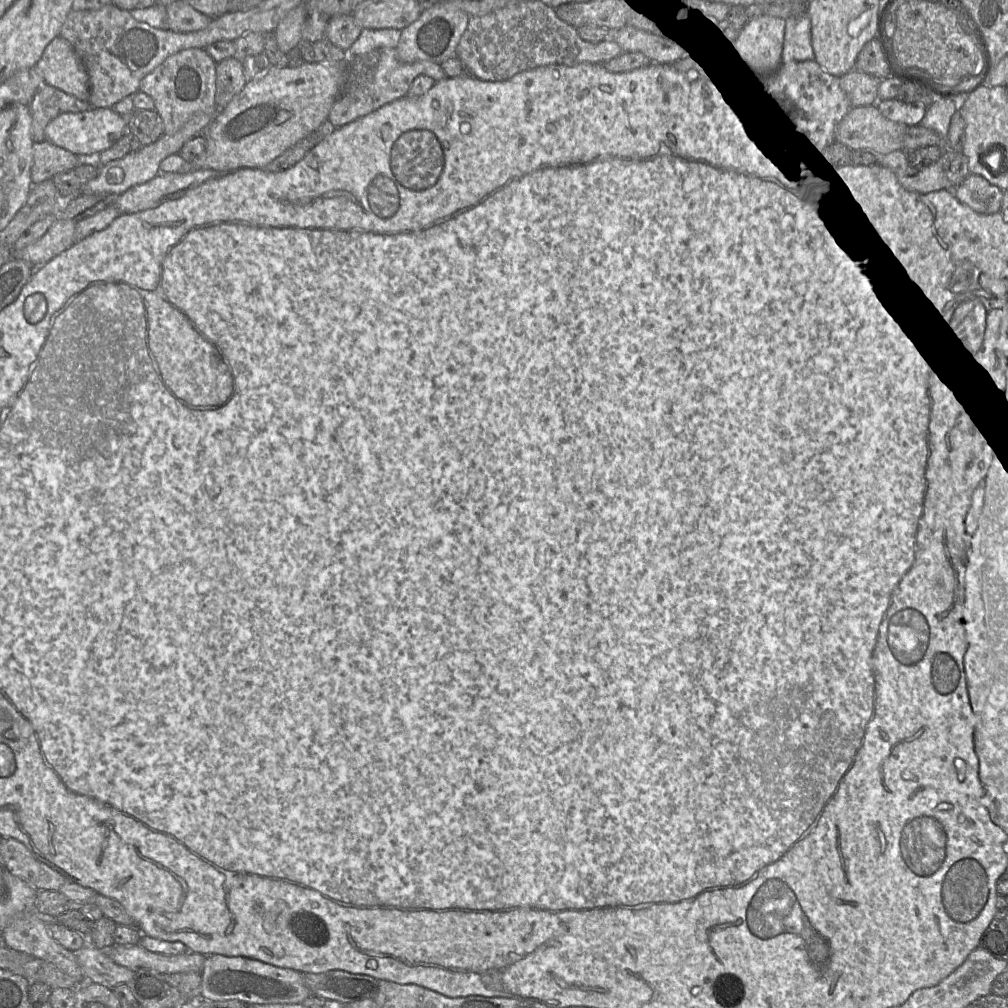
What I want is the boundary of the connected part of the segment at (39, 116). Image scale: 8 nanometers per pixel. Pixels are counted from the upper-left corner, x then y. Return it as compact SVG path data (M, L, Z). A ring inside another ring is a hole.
M43 85L29 103L32 116L31 137L34 143L45 141L45 128L50 121L63 113L84 112L93 108L88 101L82 101L55 87Z

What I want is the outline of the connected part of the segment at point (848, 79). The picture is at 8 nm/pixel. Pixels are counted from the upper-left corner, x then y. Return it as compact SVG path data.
M857 69L839 78L840 86L853 107L875 105L878 101L878 88L883 79L878 79Z

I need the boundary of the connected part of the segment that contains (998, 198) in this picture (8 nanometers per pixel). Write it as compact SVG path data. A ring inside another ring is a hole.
M977 174L969 176L953 189L956 198L982 215L1001 211L1004 191Z

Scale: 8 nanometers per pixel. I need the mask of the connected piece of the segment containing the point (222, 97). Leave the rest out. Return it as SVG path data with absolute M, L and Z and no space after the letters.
M235 57L226 58L216 64L215 103L219 109L227 106L245 86L248 78L242 62Z

